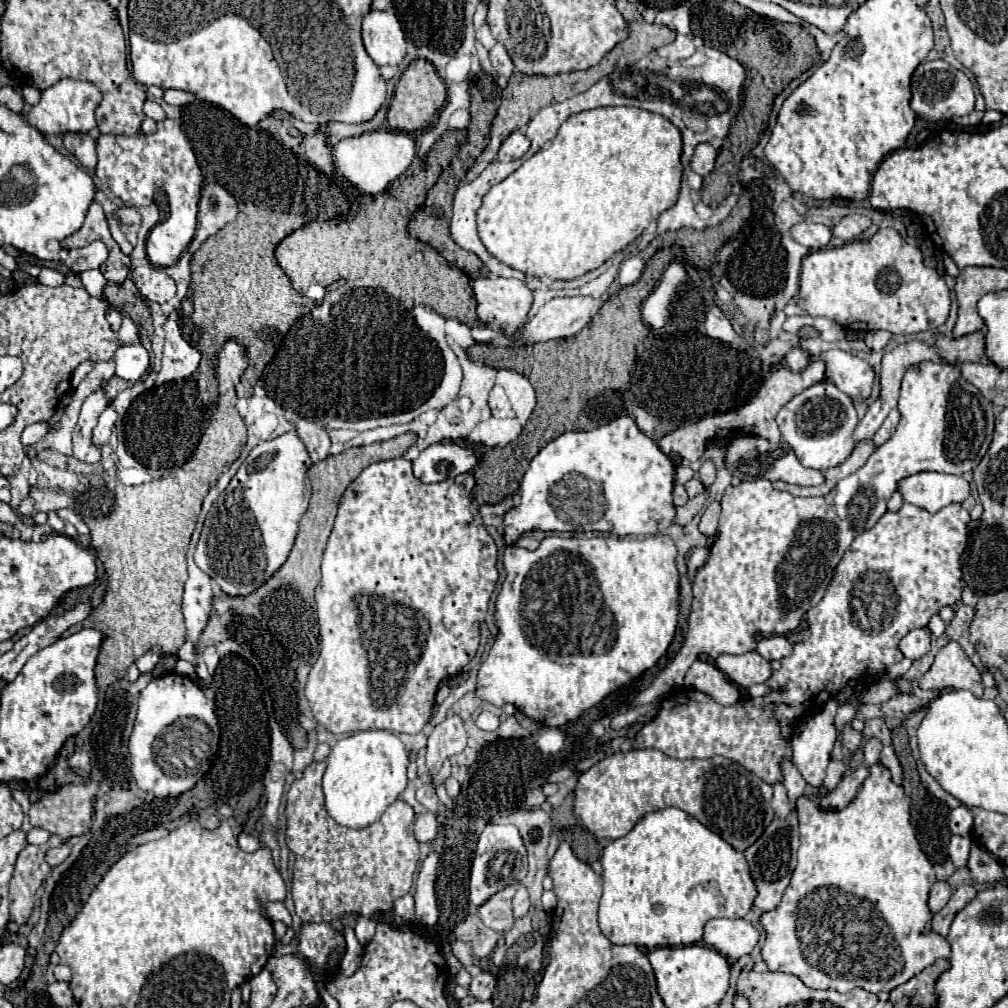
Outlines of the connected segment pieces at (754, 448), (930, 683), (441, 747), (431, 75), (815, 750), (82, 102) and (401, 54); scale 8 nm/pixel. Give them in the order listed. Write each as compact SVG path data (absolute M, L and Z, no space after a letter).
M746 435L746 437L732 439L726 447L724 465L740 481L770 479L770 481L786 481L786 483L796 483L796 485L808 485L808 487L810 485L820 485L824 481L822 471L802 467L802 463L796 459L792 447L786 441L770 443L770 441L766 441L764 437L758 437L758 435Z
M948 641L938 649L932 667L922 675L920 689L966 689L976 697L982 697L984 685L980 671L966 657L962 647L956 641Z
M458 715L444 719L438 723L428 737L428 753L426 753L426 765L430 773L438 773L444 759L454 755L454 751L464 751L466 747L466 731L464 723Z
M416 59L408 65L408 69L402 73L402 77L396 85L394 99L390 103L388 125L394 131L406 131L406 133L422 131L436 121L436 115L444 107L444 103L446 103L446 85L440 79L438 71L434 69L434 65L430 61Z
M830 699L818 713L806 717L794 731L792 763L810 785L822 785L838 735L834 725L836 709L838 701Z
M60 79L56 85L42 91L42 99L38 105L34 105L28 113L22 113L28 125L36 127L44 135L64 135L64 133L88 133L96 127L94 109L98 107L98 101L102 99L102 93L98 93L98 87L88 81L74 81L74 79Z
M370 11L362 23L362 39L376 65L398 67L406 57L402 25L390 11Z

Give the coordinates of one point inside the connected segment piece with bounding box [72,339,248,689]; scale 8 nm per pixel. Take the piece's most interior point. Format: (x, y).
(140, 534)

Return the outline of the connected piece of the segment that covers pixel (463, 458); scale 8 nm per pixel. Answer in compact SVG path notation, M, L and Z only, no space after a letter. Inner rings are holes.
M434 443L420 451L412 465L414 475L422 483L438 483L472 471L476 465L476 455L472 449L460 447L458 443Z

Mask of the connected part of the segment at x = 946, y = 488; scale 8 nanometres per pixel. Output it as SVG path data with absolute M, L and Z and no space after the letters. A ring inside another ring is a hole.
M922 471L898 481L898 493L904 503L936 513L946 505L962 503L970 495L970 485L958 475Z

